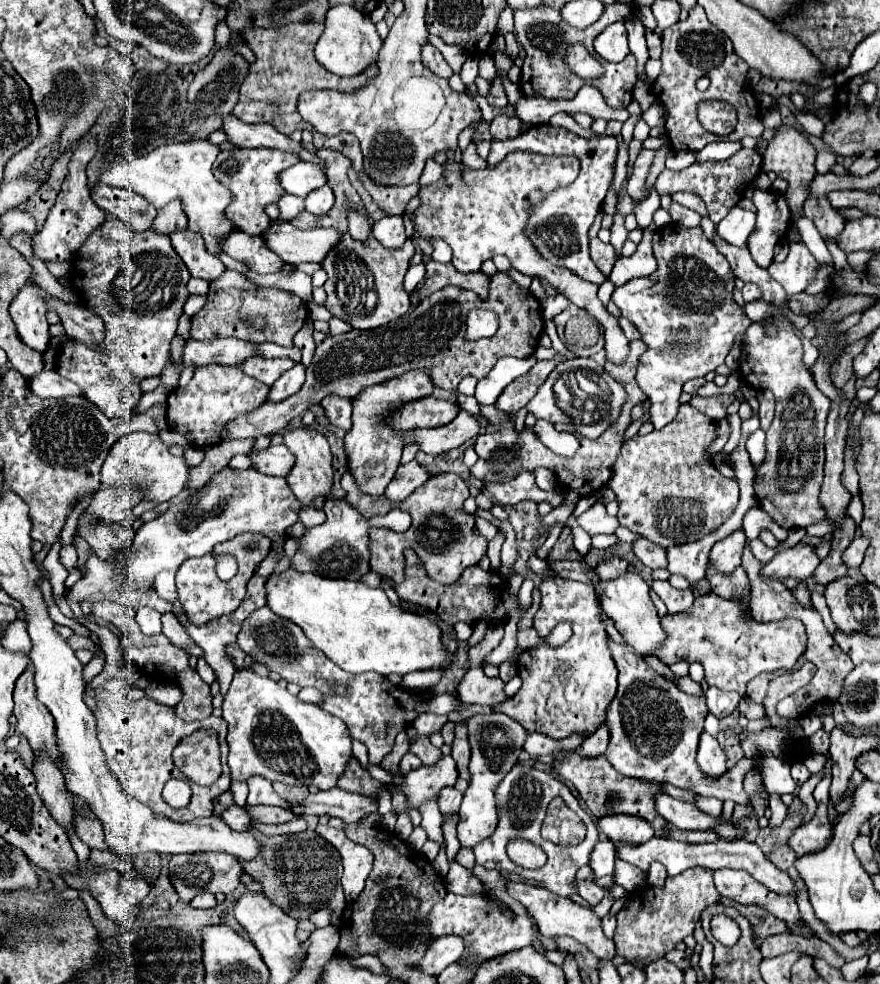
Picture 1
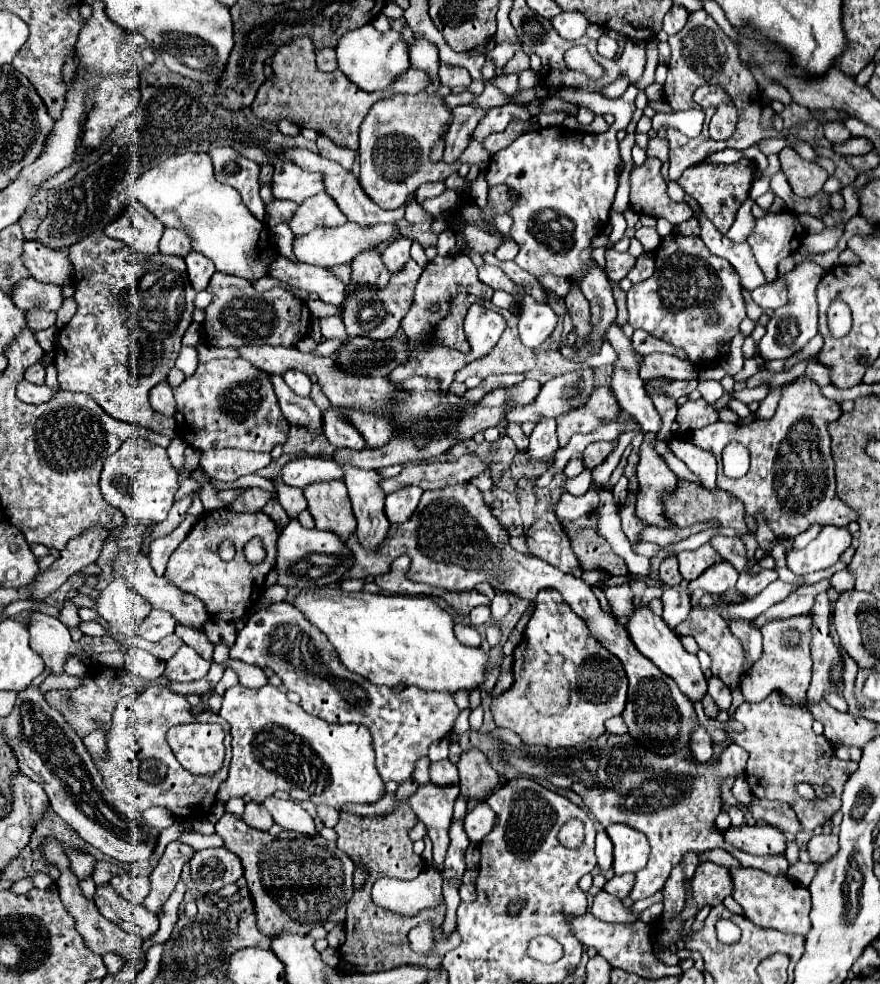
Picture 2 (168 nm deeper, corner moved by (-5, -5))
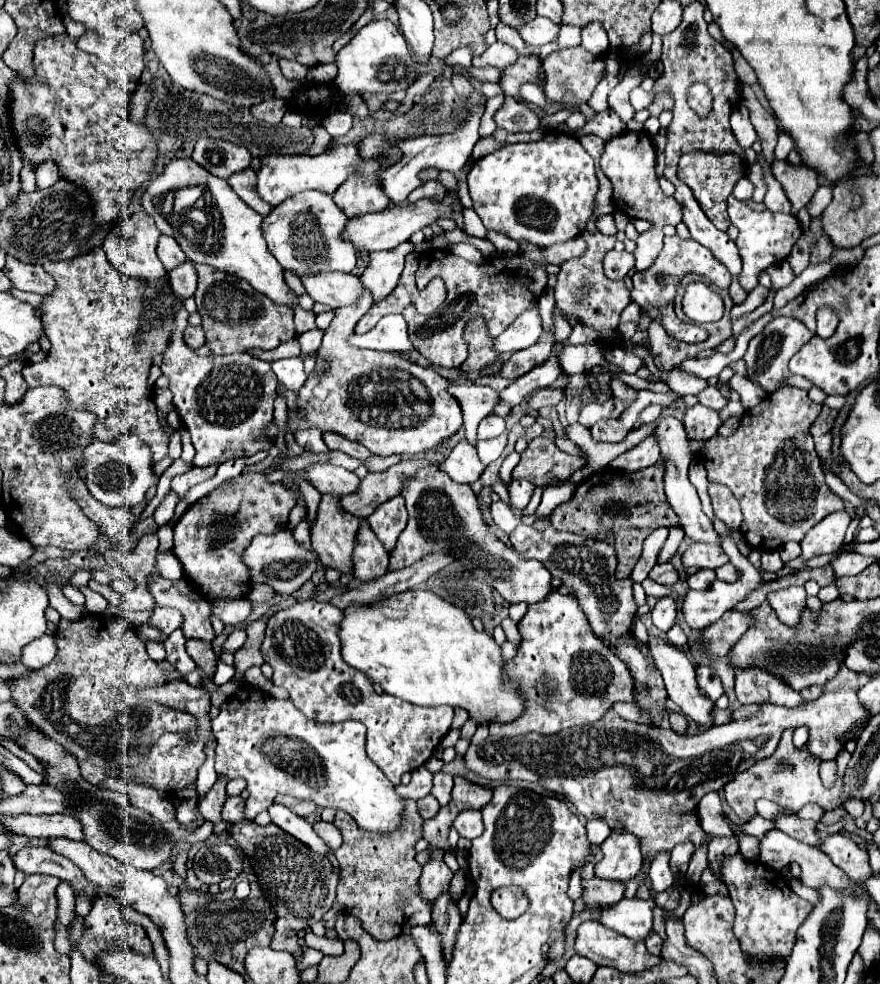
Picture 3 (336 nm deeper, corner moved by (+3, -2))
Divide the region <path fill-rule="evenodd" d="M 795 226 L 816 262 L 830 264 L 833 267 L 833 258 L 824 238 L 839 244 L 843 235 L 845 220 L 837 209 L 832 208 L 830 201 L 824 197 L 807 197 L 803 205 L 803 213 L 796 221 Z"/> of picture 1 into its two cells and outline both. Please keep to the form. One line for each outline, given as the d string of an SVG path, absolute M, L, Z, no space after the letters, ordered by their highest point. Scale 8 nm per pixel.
M826 195L818 198L807 197L804 201L802 216L812 220L822 239L839 244L845 228L845 220L837 209L832 208Z
M802 216L798 218L795 226L801 236L801 241L806 244L816 262L819 264L830 264L833 267L833 258L829 252L824 239L820 236L815 224L809 218Z

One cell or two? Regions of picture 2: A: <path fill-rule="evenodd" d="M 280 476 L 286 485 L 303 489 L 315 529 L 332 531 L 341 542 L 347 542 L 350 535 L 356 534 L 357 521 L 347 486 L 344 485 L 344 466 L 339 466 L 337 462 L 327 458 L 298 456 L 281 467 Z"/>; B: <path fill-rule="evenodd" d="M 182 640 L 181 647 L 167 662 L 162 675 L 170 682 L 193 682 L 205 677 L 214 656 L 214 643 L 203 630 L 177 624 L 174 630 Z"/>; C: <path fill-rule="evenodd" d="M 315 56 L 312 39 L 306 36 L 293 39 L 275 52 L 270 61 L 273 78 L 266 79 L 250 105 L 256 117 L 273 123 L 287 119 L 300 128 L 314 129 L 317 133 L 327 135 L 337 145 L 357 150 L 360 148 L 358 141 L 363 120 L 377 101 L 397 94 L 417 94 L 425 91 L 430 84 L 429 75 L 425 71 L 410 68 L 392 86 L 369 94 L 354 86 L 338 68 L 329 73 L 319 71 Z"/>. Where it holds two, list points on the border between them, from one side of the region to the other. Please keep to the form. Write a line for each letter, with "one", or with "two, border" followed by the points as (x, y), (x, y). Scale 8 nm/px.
A: two, border (343, 481), (313, 482), (302, 488)
B: two, border (182, 642), (184, 641), (202, 658), (211, 662)
C: one

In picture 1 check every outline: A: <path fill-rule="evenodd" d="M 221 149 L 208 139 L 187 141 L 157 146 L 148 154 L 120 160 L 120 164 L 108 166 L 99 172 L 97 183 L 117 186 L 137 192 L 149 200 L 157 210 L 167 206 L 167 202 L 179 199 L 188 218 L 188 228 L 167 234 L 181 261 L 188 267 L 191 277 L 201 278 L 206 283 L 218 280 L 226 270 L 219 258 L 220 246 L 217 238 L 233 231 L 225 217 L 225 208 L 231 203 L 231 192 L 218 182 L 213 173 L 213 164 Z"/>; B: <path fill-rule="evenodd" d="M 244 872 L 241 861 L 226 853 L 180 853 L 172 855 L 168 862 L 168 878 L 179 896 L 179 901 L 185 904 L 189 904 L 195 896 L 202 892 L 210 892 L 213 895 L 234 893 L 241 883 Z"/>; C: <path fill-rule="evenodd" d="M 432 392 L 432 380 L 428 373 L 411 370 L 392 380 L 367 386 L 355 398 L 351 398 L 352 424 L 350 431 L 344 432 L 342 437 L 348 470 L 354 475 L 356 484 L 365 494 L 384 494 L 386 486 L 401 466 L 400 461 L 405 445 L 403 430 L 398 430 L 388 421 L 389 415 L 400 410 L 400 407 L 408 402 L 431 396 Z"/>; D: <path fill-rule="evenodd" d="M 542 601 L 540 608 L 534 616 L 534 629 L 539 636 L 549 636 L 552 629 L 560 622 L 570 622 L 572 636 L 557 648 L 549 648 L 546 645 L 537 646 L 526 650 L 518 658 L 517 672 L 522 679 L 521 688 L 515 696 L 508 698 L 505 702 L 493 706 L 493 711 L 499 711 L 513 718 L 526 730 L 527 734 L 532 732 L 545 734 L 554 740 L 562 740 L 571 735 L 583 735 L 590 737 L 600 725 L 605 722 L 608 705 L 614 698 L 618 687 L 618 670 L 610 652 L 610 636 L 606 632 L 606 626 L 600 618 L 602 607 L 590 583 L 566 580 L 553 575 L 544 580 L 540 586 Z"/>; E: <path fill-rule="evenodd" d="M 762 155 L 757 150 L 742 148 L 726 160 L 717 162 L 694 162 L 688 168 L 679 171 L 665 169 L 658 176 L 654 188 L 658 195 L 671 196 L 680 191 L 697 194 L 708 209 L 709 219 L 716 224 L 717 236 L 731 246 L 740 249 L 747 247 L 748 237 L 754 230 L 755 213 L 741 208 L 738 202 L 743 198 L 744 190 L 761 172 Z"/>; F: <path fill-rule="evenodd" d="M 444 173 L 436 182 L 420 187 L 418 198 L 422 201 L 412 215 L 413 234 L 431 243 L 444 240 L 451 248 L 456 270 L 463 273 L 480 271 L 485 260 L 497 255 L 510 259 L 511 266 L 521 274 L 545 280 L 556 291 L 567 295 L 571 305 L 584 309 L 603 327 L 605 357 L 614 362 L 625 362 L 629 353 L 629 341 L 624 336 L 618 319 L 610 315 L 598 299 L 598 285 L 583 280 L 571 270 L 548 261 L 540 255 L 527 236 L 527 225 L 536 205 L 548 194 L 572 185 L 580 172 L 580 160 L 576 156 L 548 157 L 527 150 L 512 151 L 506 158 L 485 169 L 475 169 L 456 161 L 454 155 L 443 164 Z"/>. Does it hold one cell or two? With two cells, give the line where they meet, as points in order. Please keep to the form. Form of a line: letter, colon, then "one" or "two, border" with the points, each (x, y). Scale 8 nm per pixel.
A: two, border (187, 228), (197, 231), (203, 238), (206, 248), (211, 253), (217, 255)
B: one
C: one
D: one
E: two, border (737, 205), (726, 214), (716, 224)
F: one

